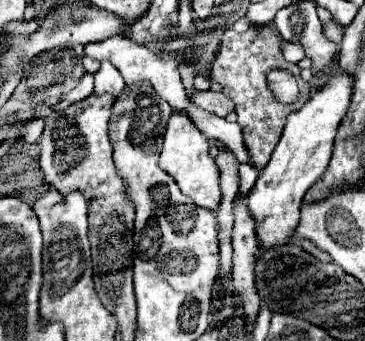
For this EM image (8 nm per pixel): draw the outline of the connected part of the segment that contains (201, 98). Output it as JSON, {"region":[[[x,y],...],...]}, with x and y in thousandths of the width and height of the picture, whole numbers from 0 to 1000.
{"region":[[[537,267],[537,279],[526,284],[526,302],[537,302],[542,314],[553,314],[597,343],[619,343],[625,331],[641,326],[636,290],[625,290],[614,273],[586,273],[586,267],[564,267],[564,273]]]}

